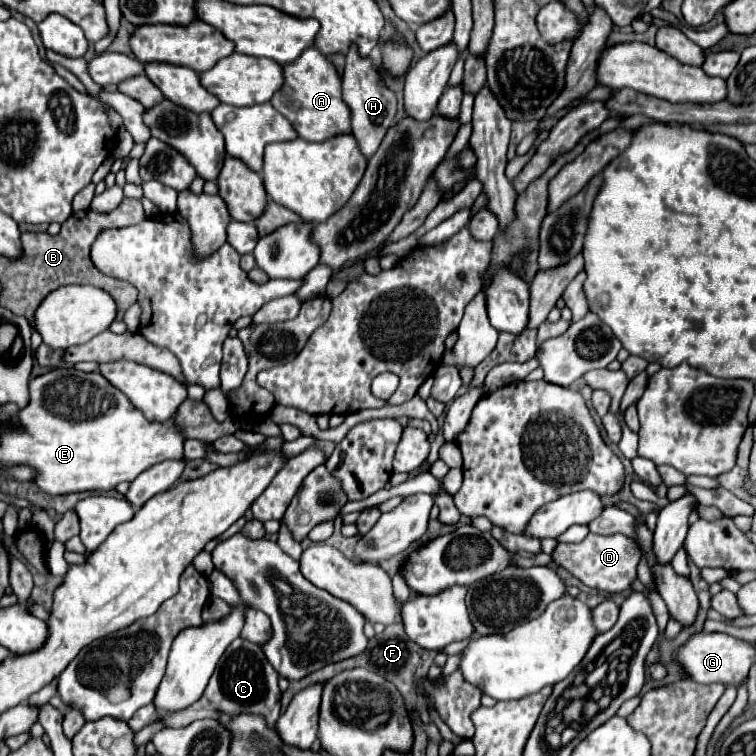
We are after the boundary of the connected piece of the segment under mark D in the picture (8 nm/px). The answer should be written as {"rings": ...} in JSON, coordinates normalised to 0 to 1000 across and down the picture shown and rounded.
{"rings":[[[778,705],[778,710],[767,718],[738,718],[730,729],[730,742],[746,750],[751,758],[757,758],[762,766],[767,766],[772,774],[802,782],[802,784],[820,784],[833,779],[833,771],[841,766],[841,745],[847,739],[847,726],[841,718],[825,708],[786,708]]]}

